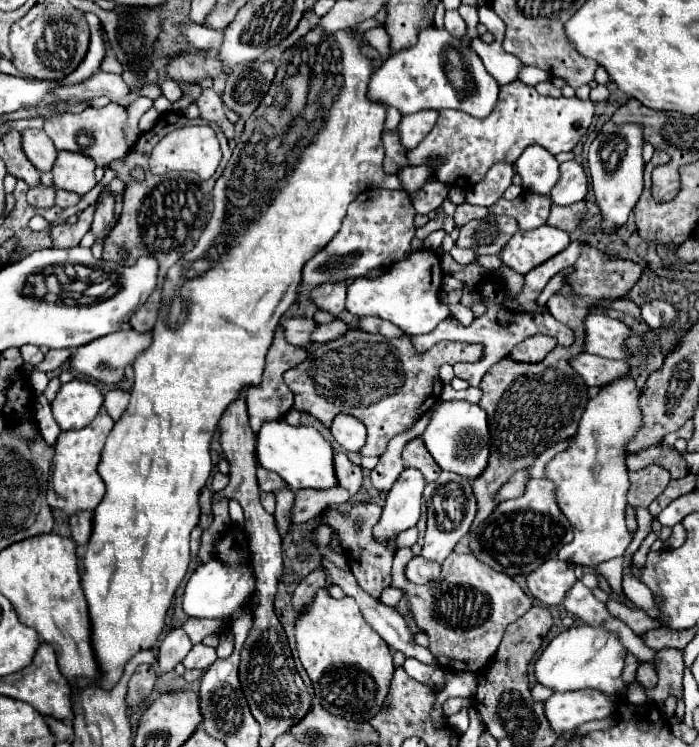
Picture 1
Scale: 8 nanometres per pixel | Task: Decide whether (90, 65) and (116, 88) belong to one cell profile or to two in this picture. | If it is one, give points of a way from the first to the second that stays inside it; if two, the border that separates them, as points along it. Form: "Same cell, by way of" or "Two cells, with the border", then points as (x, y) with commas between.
Two cells, with the border (59, 84), (69, 85), (74, 83), (81, 83), (82, 81), (87, 81), (88, 77), (94, 76), (94, 73), (97, 73), (100, 70)

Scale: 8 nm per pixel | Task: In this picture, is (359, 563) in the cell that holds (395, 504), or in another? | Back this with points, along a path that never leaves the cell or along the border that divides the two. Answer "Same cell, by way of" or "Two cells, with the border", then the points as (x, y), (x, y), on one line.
Two cells, with the border (383, 506), (383, 513), (380, 522), (374, 527), (373, 530), (375, 540), (385, 541), (389, 540), (389, 538), (395, 537)

